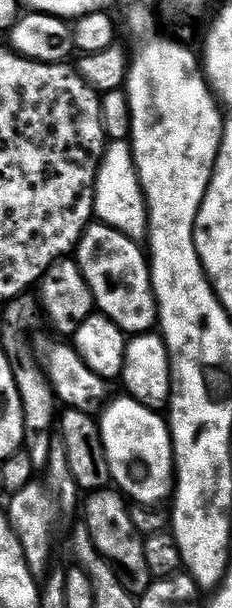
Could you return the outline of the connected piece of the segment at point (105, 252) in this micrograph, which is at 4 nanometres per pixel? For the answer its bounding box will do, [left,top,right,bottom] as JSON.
[76,224,158,336]

